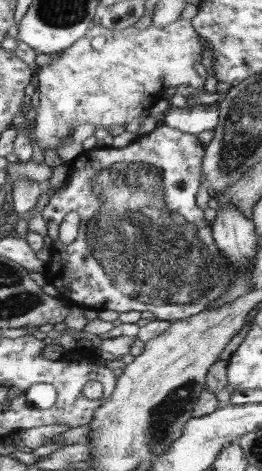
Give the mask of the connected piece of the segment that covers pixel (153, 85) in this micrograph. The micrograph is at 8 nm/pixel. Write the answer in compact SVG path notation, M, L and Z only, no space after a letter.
M179 19L165 28L150 26L140 30L134 25L111 30L100 24L93 24L86 34L74 45L60 52L52 62L38 67L38 82L36 83L40 95L40 108L35 118L34 133L42 152L47 148L57 150L59 144L67 136L74 134L77 125L92 123L97 128L115 128L118 124L128 124L157 105L161 100L162 92L168 88L188 85L198 89L204 87L206 81L196 71L196 64L202 63L201 37L191 24L191 20Z

